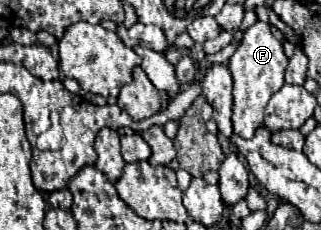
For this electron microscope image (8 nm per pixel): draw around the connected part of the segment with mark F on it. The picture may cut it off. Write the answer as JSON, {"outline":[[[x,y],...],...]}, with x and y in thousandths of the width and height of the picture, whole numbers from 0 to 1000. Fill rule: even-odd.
{"outline":[[[801,83],[794,109],[763,135],[738,222],[713,257],[713,300],[726,326],[726,561],[751,596],[788,596],[794,561],[819,543],[819,491],[844,413],[888,361],[882,317],[894,265],[882,187],[844,143],[838,100]]]}

